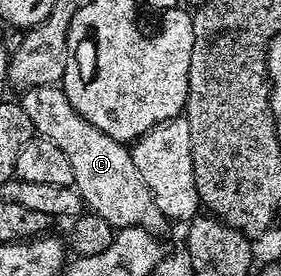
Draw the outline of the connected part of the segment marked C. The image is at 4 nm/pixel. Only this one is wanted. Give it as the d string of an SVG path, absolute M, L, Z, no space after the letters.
M59 84L30 87L19 96L18 103L26 115L30 115L33 130L54 143L54 147L62 147L62 155L70 159L70 168L74 170L72 185L80 192L80 197L91 212L102 215L102 219L109 221L117 230L130 225L148 227L153 224L152 220L157 220L154 199L142 175L138 175L132 150L125 142L110 139L110 135L98 131L94 123L82 119Z

